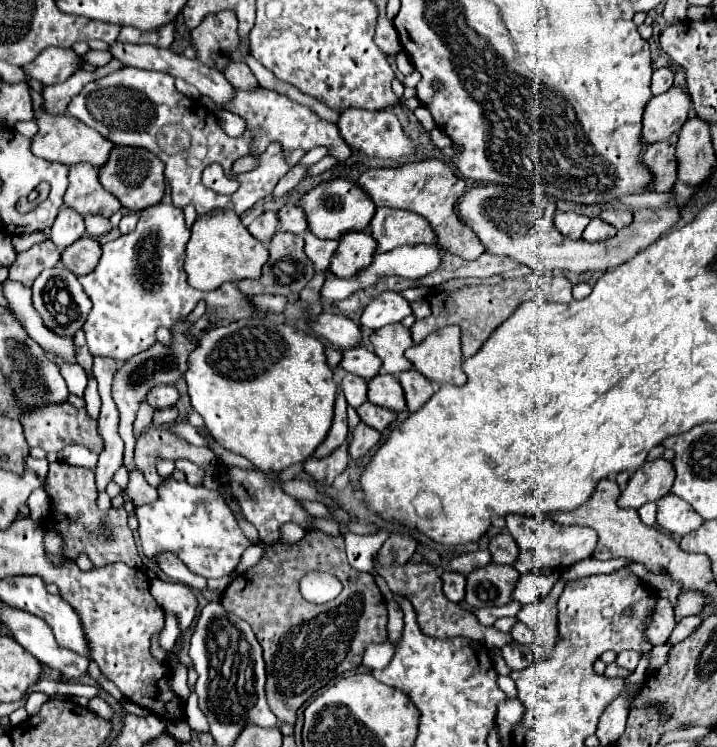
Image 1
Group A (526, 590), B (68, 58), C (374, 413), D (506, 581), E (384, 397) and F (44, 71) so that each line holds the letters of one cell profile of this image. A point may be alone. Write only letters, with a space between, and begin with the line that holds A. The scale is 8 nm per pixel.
A
B F
C
D
E

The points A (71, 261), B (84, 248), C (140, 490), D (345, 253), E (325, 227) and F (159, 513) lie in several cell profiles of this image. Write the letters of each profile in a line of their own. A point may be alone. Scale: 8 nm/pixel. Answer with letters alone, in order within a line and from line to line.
A B
C
D
E
F

